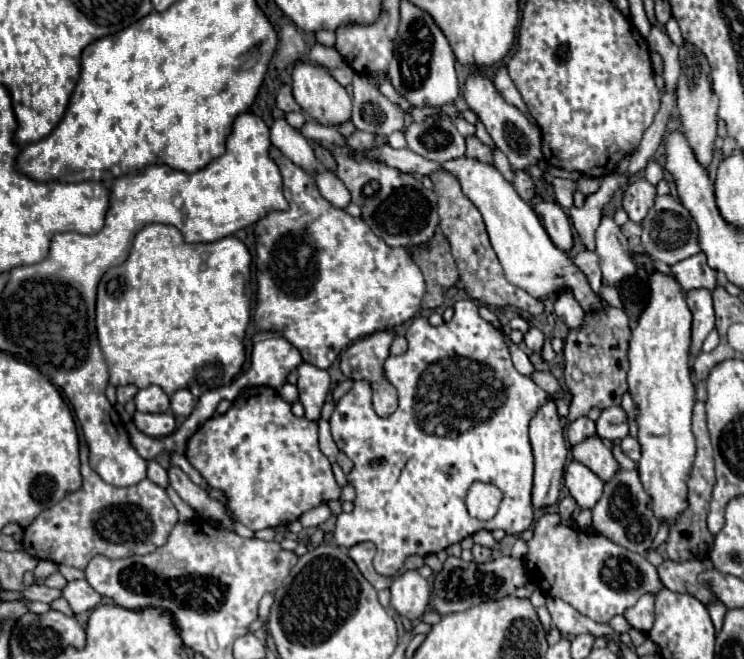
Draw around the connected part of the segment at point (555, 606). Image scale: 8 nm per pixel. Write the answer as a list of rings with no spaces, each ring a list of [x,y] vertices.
[[[548,596],[546,600],[548,612],[552,616],[552,624],[560,630],[560,632],[568,632],[572,636],[576,634],[584,634],[584,632],[592,632],[594,636],[602,636],[608,634],[610,640],[618,640],[618,634],[608,626],[608,624],[596,624],[594,620],[588,620],[586,616],[580,616],[580,612],[576,612],[570,604],[566,604],[560,598],[552,598]]]

